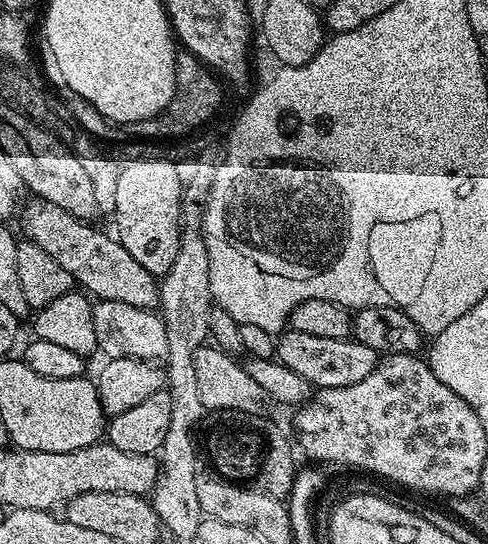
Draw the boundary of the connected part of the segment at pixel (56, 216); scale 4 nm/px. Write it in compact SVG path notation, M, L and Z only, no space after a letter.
M42 199L31 201L22 210L26 240L37 243L47 255L53 256L82 290L98 300L121 301L150 310L158 306L158 280L114 236L109 237L95 229L96 226L77 220L56 204Z

